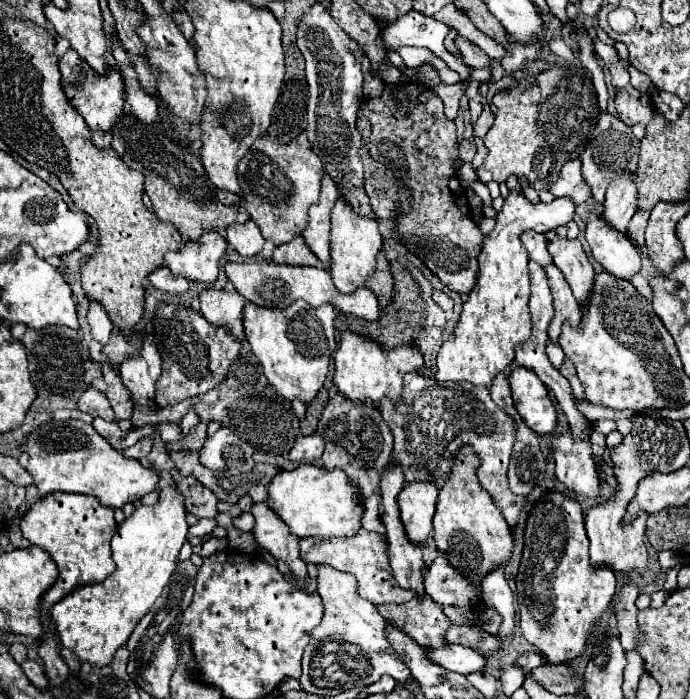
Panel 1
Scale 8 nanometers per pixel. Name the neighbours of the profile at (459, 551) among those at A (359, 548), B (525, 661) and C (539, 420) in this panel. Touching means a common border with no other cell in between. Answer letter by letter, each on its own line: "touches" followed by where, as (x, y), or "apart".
A: apart
B: apart
C: apart

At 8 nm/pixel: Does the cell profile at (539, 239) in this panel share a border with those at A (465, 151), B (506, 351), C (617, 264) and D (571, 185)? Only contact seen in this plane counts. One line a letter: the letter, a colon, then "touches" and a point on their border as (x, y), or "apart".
A: apart
B: touches (523, 244)
C: apart
D: apart

